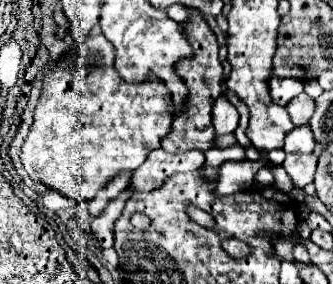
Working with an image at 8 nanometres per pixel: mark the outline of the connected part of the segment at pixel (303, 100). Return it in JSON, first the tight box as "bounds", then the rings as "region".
{"bounds":[287,94,315,126],"region":[[[299,94],[287,106],[287,112],[289,112],[295,126],[305,126],[309,122],[309,118],[313,116],[313,110],[315,110],[315,100],[309,98],[307,94]]]}

